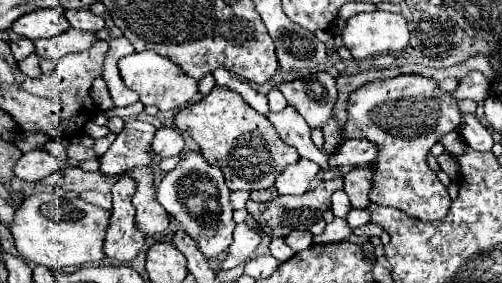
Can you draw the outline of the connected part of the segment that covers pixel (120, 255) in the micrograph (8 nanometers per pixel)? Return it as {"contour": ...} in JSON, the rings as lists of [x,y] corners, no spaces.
{"contour":[[[123,176],[113,188],[113,210],[105,234],[105,256],[111,260],[119,262],[131,262],[137,258],[139,250],[145,244],[145,236],[137,232],[133,224],[135,208],[131,204],[133,192],[135,192],[135,182],[129,176]]]}

